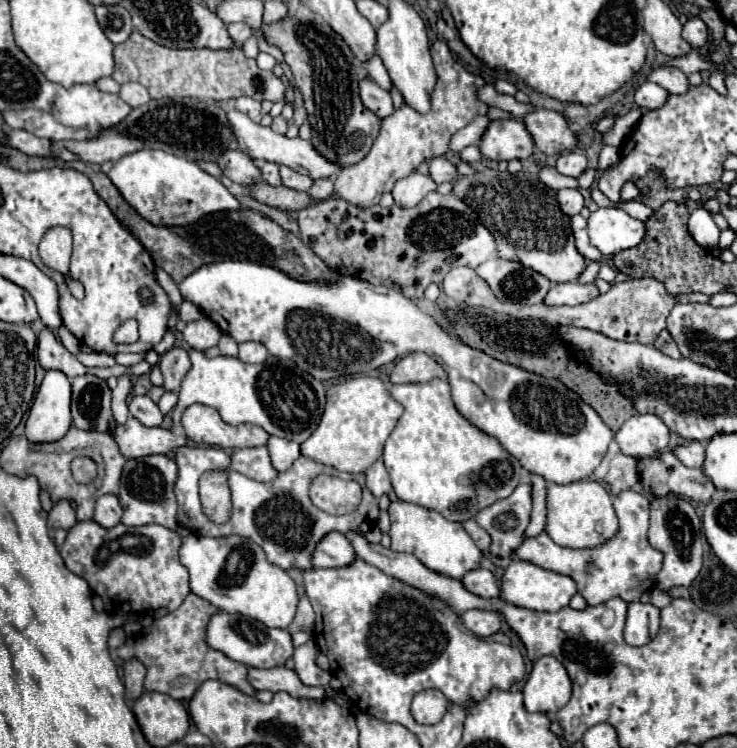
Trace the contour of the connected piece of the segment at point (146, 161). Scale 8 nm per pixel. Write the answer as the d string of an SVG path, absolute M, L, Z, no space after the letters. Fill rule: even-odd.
M139 150L117 160L107 174L125 202L153 226L189 226L199 222L205 214L223 210L241 210L239 200L195 162L167 154L163 150Z

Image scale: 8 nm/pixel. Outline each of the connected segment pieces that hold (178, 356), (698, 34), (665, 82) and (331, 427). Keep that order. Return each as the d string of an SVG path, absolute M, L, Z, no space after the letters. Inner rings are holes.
M171 348L159 358L159 368L163 372L163 388L167 392L179 392L181 382L191 368L187 350L183 348Z
M695 16L695 18L689 18L687 24L683 26L683 38L693 48L701 48L707 42L707 38L709 38L709 30L707 30L705 22L699 16Z
M667 66L653 70L653 72L647 76L647 80L649 80L649 82L655 82L655 84L659 84L659 86L663 86L663 88L665 88L667 92L671 92L671 94L683 94L683 92L687 92L687 88L689 88L687 76L685 76L681 70L677 70L677 68L667 68Z
M351 376L327 388L327 404L317 430L301 444L301 454L341 472L365 472L383 452L383 444L395 428L403 406L393 400L387 384L373 376Z

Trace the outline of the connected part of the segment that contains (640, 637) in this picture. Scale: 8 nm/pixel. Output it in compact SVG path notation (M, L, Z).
M631 602L627 606L627 622L625 622L625 642L631 646L645 646L651 642L649 626L655 626L655 632L659 628L659 608L653 604L643 602Z

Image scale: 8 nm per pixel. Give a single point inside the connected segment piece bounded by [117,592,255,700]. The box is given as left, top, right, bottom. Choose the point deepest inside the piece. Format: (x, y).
(174, 649)

